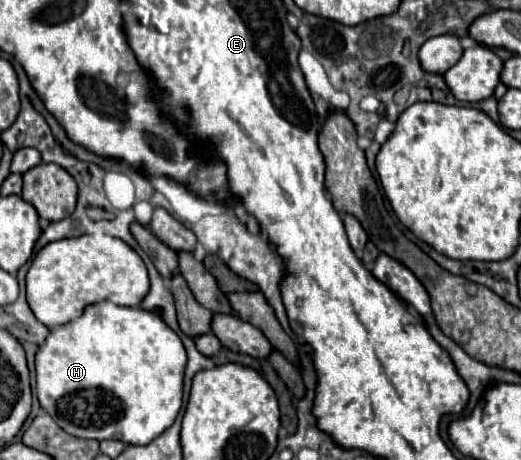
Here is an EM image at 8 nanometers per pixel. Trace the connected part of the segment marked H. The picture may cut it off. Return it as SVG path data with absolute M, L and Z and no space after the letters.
M99 302L93 306L87 306L85 312L65 324L65 326L57 326L49 332L45 344L37 350L37 360L35 360L35 368L37 368L37 398L41 408L57 422L59 428L63 428L67 434L77 436L77 438L93 438L93 440L121 440L123 444L149 444L151 440L155 440L161 432L165 432L177 418L181 406L183 406L183 374L185 374L185 364L187 364L187 354L183 348L181 338L167 328L167 324L155 316L153 312L147 312L143 308L127 308L127 306L117 306L113 302Z

